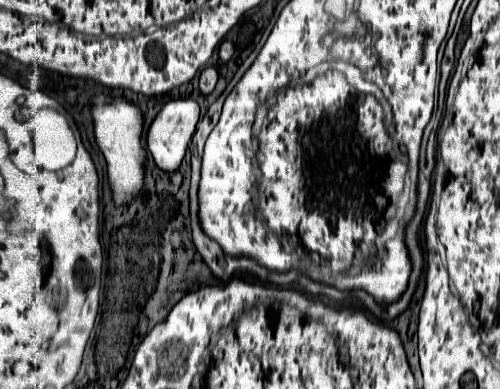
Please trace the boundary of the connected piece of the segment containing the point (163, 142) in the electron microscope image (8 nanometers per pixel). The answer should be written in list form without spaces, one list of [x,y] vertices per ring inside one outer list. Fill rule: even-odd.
[[[176,99],[176,101],[168,101],[162,111],[154,117],[152,125],[148,127],[148,135],[146,135],[146,145],[148,151],[154,157],[154,163],[158,165],[158,169],[162,171],[176,171],[186,155],[186,147],[196,131],[196,123],[200,117],[200,107],[196,101],[192,99]]]

